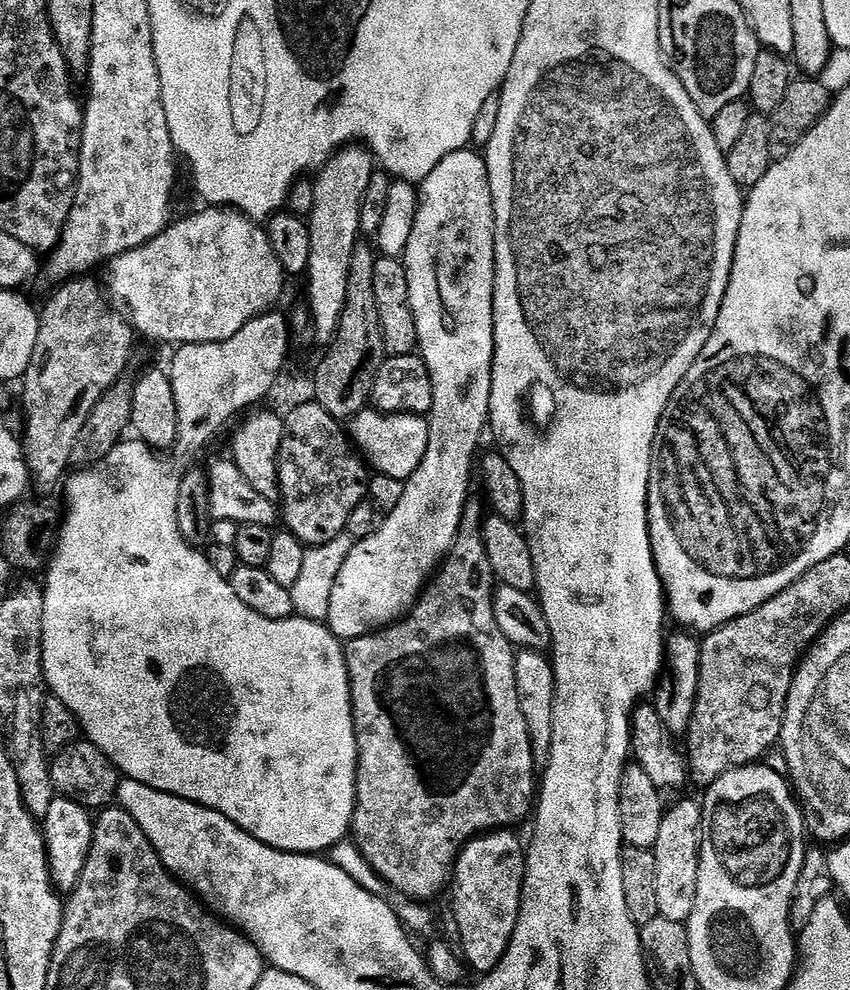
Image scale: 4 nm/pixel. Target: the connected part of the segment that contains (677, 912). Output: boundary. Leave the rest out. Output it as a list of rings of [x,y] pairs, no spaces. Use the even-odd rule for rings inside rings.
[[[680,800],[669,807],[662,818],[662,826],[654,851],[658,866],[658,910],[661,916],[672,922],[684,924],[694,910],[694,898],[698,894],[698,866],[700,847],[706,831],[706,813],[699,803]]]

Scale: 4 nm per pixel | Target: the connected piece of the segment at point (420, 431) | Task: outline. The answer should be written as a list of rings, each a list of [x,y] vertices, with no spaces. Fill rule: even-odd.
[[[365,406],[348,422],[348,433],[360,454],[377,473],[387,474],[400,481],[405,481],[412,476],[429,446],[427,417],[410,412],[385,413]],[[388,458],[391,458],[390,463]],[[403,458],[412,458],[412,461],[404,462]]]

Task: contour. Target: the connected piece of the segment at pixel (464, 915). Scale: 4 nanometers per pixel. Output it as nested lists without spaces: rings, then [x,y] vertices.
[[[493,830],[469,840],[460,849],[450,885],[452,912],[456,915],[456,928],[460,931],[459,947],[467,967],[477,968],[480,974],[498,966],[510,946],[514,926],[518,922],[524,889],[526,844],[512,832],[515,831]]]

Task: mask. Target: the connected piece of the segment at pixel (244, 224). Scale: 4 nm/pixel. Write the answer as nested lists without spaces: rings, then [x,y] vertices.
[[[208,206],[203,210],[205,212],[196,212],[185,220],[169,223],[153,240],[107,261],[107,291],[113,301],[121,300],[125,304],[130,323],[139,335],[141,332],[171,346],[229,340],[255,316],[267,313],[279,298],[286,273],[272,249],[269,233],[251,216],[231,207]]]

